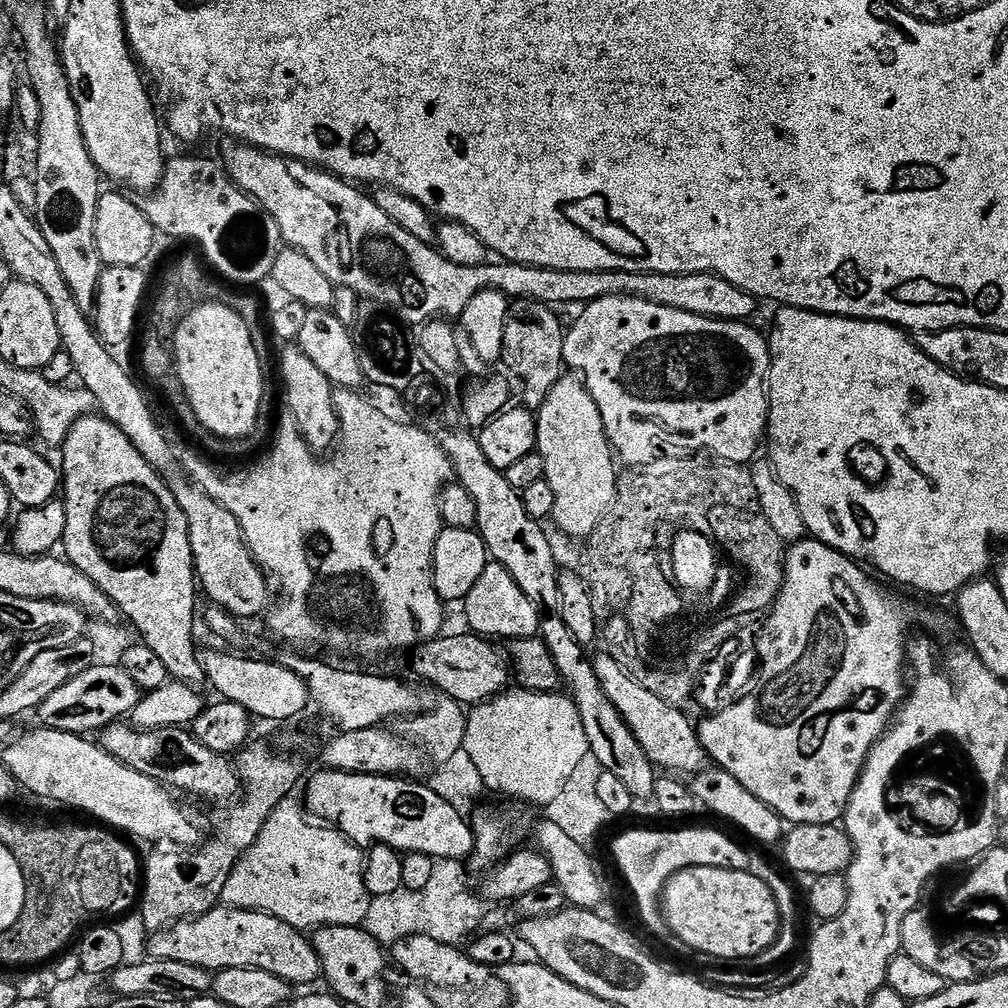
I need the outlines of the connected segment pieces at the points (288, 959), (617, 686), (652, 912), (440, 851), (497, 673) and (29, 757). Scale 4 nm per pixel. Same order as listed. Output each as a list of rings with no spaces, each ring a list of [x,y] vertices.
[[[217,906],[206,914],[182,920],[155,933],[151,955],[157,960],[190,962],[190,966],[219,970],[221,968],[253,968],[278,974],[293,986],[312,984],[321,979],[320,959],[311,939],[294,926],[265,912]]]
[[[601,654],[592,660],[594,674],[598,674],[598,682],[602,682],[602,690],[606,690],[606,698],[614,702],[618,714],[630,726],[634,738],[638,738],[638,746],[646,750],[650,762],[656,765],[657,769],[668,774],[695,774],[704,771],[709,763],[708,754],[700,744],[700,737],[694,724],[687,720],[685,713],[673,705],[658,698],[657,694],[650,694],[645,686],[637,684],[612,657]]]
[[[636,828],[633,832],[624,832],[612,844],[612,860],[636,903],[636,912],[646,927],[652,928],[658,924],[658,901],[661,899],[665,886],[674,872],[684,868],[725,868],[744,872],[755,867],[750,853],[736,840],[731,840],[724,832],[716,828],[680,828],[677,832],[651,832],[648,828]]]
[[[321,771],[309,782],[308,789],[304,792],[303,803],[317,821],[336,828],[353,844],[357,846],[385,844],[401,854],[421,852],[436,860],[464,862],[471,857],[476,845],[476,835],[472,833],[471,823],[450,802],[434,794],[434,790],[429,788],[427,783],[417,782],[412,778],[397,778],[395,775]]]
[[[441,634],[435,640],[428,640],[425,644],[419,645],[411,653],[412,668],[425,680],[428,684],[433,684],[438,691],[447,699],[455,700],[461,706],[475,706],[483,704],[485,700],[491,700],[493,696],[499,696],[505,691],[510,684],[510,668],[506,663],[505,657],[495,648],[495,643],[489,642],[487,639],[481,638],[475,634],[467,634],[468,636],[448,636],[449,634]]]
[[[35,727],[21,736],[19,733],[3,749],[2,762],[23,791],[25,788],[44,800],[77,808],[93,816],[88,817],[93,821],[129,837],[184,844],[180,846],[201,843],[199,826],[176,805],[177,797],[165,785],[154,778],[146,778],[146,774],[138,774],[138,770],[130,770],[130,766],[118,762],[118,758],[100,747],[95,739],[74,732]]]

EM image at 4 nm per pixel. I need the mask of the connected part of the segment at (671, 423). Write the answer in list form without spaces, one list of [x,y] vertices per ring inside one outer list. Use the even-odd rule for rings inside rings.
[[[606,296],[594,302],[583,305],[579,309],[580,317],[564,333],[564,363],[573,373],[579,374],[588,393],[594,398],[598,410],[602,414],[604,429],[608,431],[608,438],[612,441],[613,449],[618,453],[619,459],[625,465],[637,463],[638,456],[628,449],[628,440],[637,436],[640,440],[656,440],[660,444],[673,444],[678,446],[692,446],[704,452],[713,452],[722,458],[747,459],[749,462],[757,459],[762,445],[766,440],[768,431],[768,367],[772,365],[772,350],[769,341],[753,325],[738,320],[716,320],[702,318],[698,314],[686,314],[686,310],[674,310],[670,306],[658,306],[649,300],[637,296]]]

